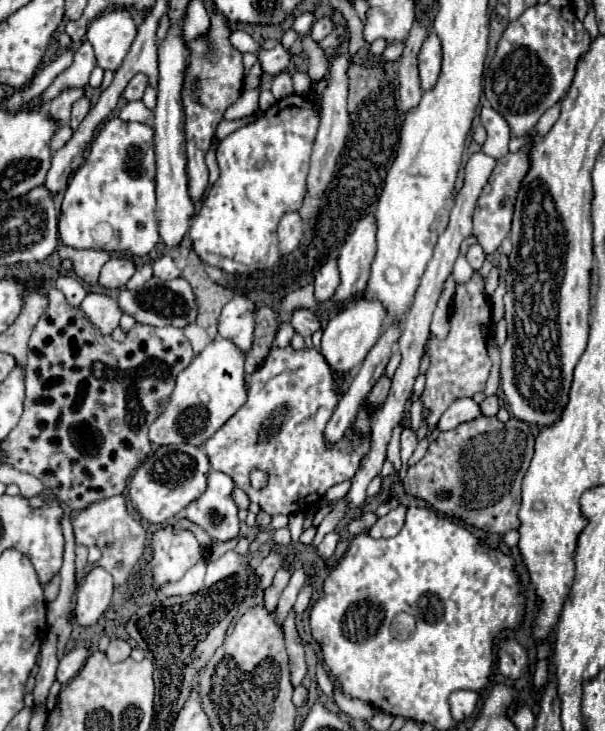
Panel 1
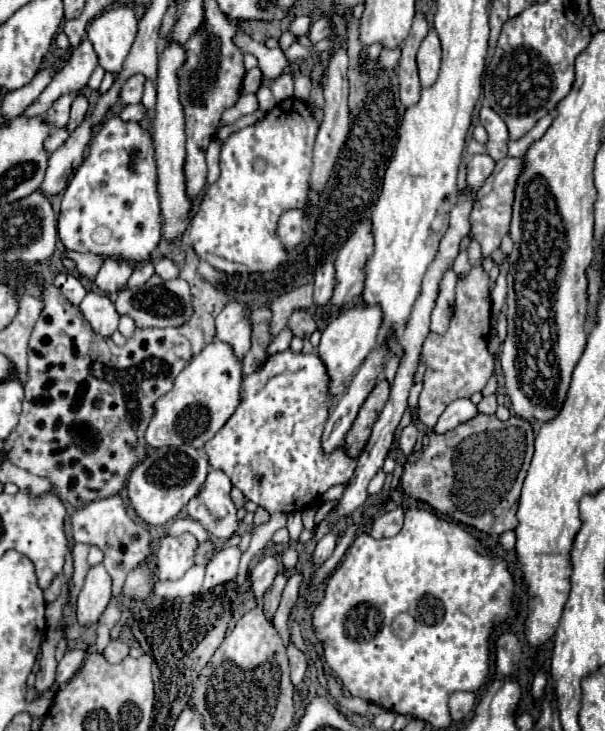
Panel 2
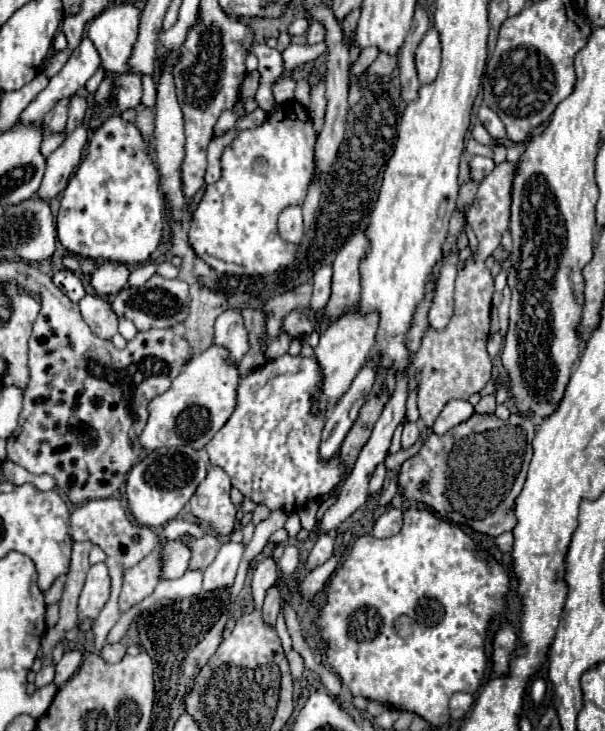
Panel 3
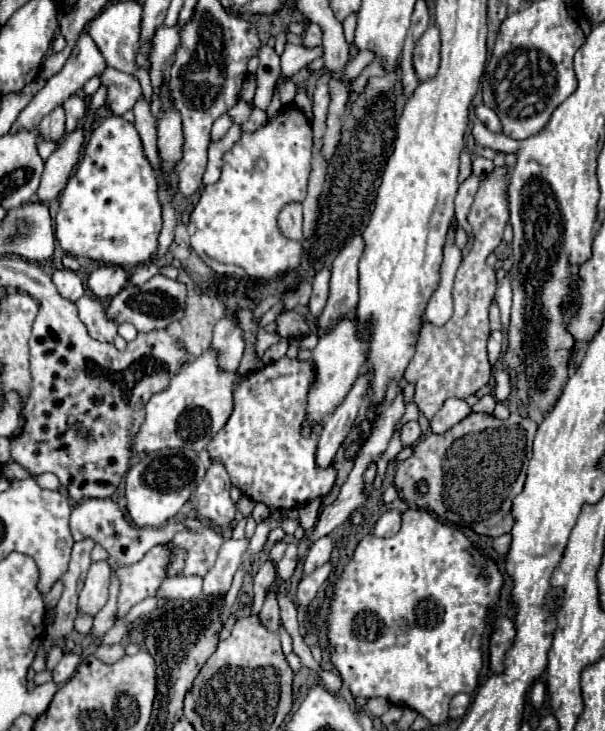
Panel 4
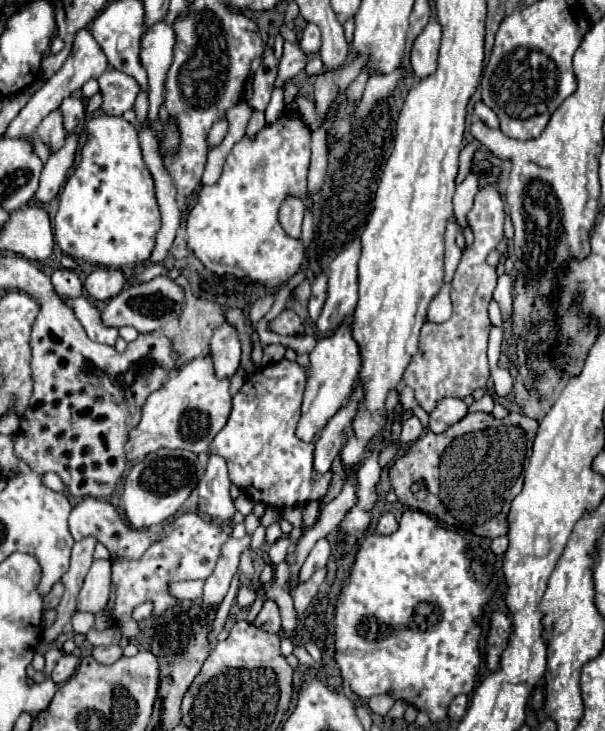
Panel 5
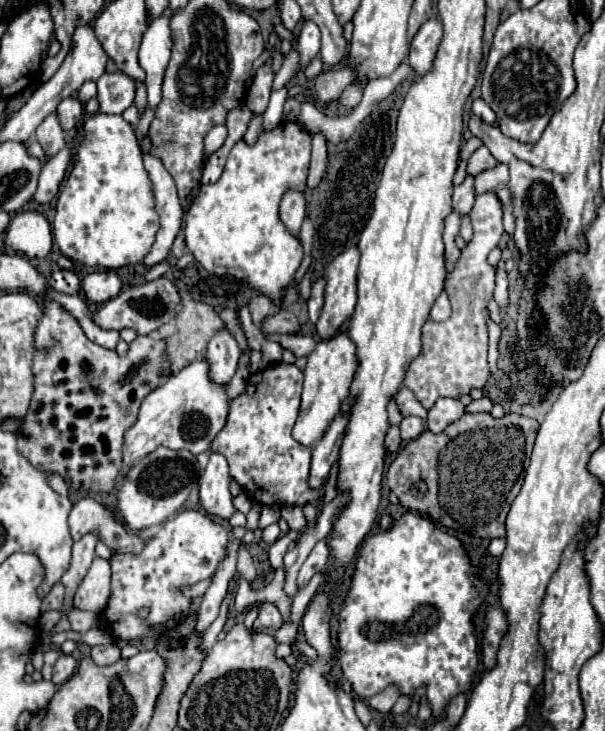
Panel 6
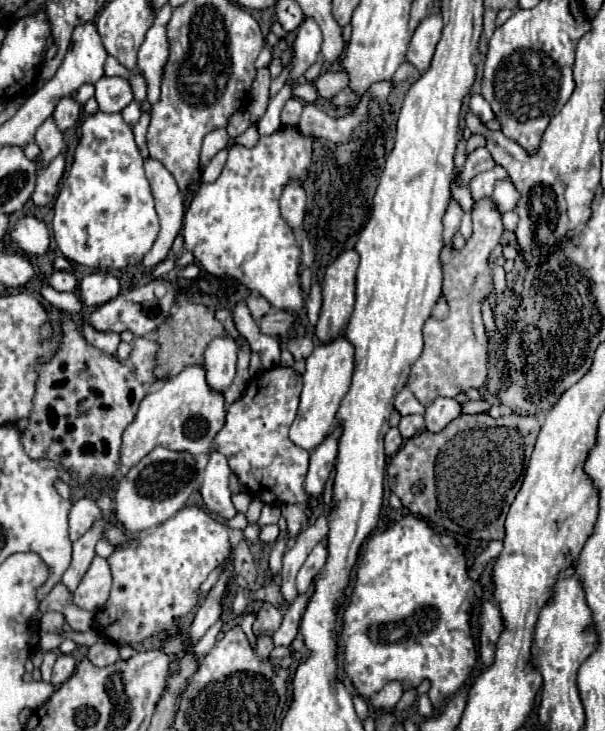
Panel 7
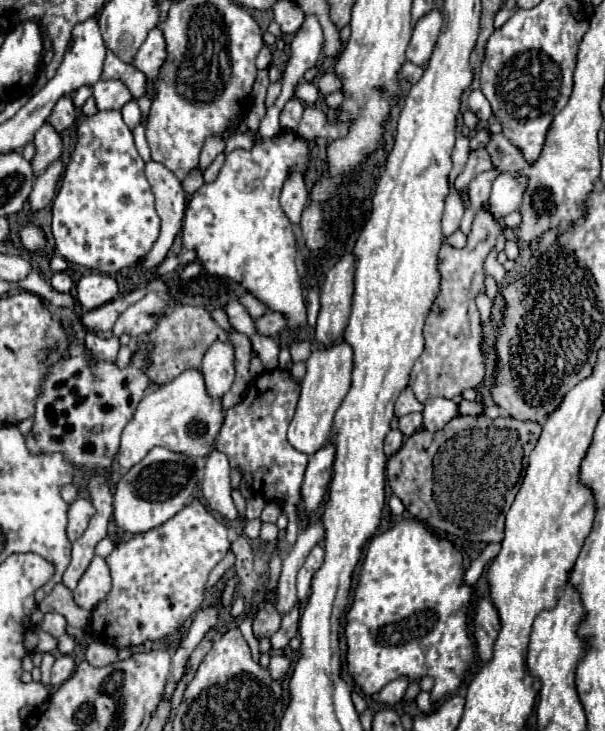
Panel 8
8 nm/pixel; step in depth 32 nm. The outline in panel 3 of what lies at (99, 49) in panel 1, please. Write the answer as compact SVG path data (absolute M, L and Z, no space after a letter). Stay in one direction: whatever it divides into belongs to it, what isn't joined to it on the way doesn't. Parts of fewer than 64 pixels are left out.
M120 4L104 10L98 18L94 18L88 26L88 38L94 42L100 58L102 58L102 68L110 72L126 72L128 66L128 56L132 52L132 46L138 36L138 20L140 20L140 10L134 4Z

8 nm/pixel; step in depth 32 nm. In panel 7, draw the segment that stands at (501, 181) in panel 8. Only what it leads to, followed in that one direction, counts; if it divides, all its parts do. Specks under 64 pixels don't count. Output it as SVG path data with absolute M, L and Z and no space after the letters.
M510 180L498 182L496 188L494 188L494 192L492 192L492 200L496 202L496 206L498 206L500 212L514 210L514 206L516 206L516 202L518 202L518 196L520 196L520 194L516 192L516 188L512 186Z

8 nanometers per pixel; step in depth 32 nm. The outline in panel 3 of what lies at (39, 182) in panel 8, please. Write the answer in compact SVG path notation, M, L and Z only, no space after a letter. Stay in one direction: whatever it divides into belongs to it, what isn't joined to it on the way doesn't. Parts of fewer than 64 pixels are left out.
M82 124L72 134L66 136L66 140L62 142L62 146L56 152L52 152L48 156L46 174L44 174L42 186L38 190L40 198L50 200L66 188L68 178L72 176L72 172L78 168L78 164L82 160L86 142L88 142L88 124Z

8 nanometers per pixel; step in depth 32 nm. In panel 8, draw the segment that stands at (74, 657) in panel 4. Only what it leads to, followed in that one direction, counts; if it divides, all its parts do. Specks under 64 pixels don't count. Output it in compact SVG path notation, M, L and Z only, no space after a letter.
M60 654L60 656L56 658L54 666L52 666L52 686L58 688L64 680L68 680L68 676L72 676L74 668L76 668L74 658L72 658L72 656L64 656L64 654Z

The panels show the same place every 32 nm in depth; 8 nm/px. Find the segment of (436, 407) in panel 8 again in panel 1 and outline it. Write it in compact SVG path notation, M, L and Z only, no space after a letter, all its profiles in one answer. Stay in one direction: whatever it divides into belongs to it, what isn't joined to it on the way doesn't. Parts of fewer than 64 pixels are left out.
M462 398L462 400L456 400L440 418L438 422L438 428L440 430L452 430L456 428L458 424L462 422L470 422L470 420L476 420L480 418L482 412L480 412L480 406L472 400L472 398Z

